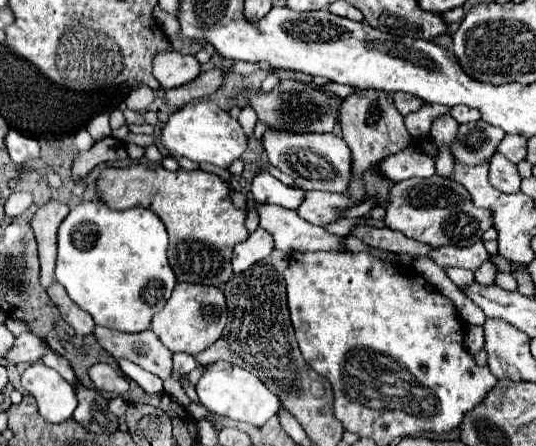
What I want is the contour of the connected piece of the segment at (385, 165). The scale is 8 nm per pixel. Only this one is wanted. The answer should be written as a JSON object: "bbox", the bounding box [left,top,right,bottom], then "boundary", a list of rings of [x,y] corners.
{"bbox":[380,147,436,183],"boundary":[[[406,147],[400,153],[386,157],[380,163],[380,171],[384,171],[384,175],[390,177],[390,181],[398,183],[410,177],[432,177],[436,173],[436,167],[428,155],[418,153],[412,147]]]}

